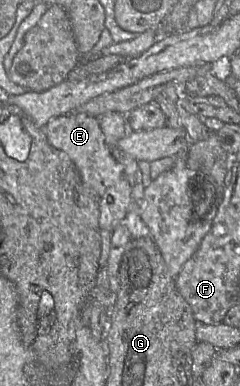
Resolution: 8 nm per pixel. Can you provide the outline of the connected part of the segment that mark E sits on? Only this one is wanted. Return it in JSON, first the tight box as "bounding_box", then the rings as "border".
{"bounding_box":[44,112,124,198],"border":[[[73,112],[51,119],[44,129],[51,146],[70,157],[85,185],[99,198],[107,188],[124,177],[124,165],[116,160],[107,146],[98,118]]]}

